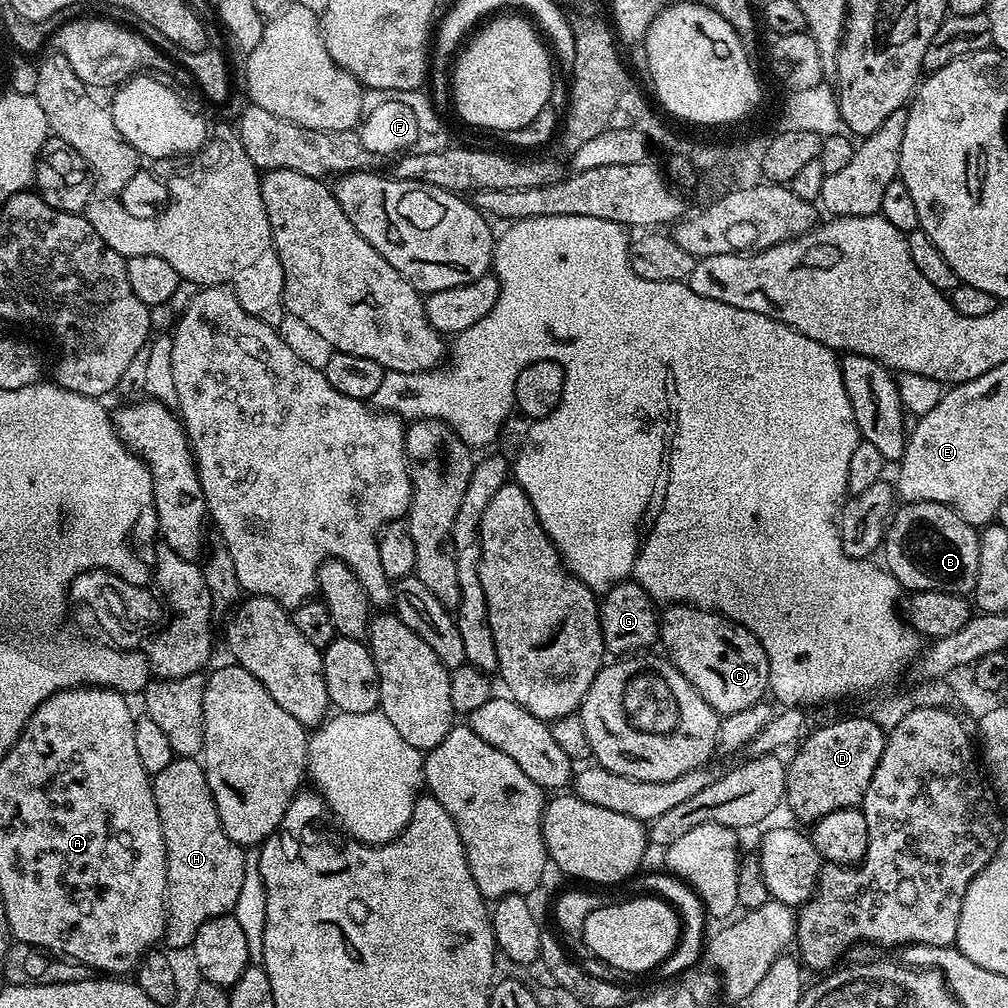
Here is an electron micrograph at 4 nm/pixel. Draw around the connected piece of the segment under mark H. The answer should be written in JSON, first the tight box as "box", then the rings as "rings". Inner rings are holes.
{"box":[151,758,246,949],"rings":[[[173,758],[166,770],[151,777],[151,782],[168,863],[163,943],[169,944],[169,949],[187,949],[202,922],[235,913],[242,878],[246,878],[246,852],[241,845],[226,838],[199,759]]]}

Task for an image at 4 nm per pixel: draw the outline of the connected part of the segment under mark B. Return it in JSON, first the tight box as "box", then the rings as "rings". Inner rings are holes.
{"box":[883,503,980,594],"rings":[[[905,503],[897,507],[884,534],[883,563],[901,589],[913,592],[972,594],[978,578],[980,533],[945,504]]]}

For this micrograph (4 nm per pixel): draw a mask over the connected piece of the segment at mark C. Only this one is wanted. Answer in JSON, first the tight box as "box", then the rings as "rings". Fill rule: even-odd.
{"box":[658,604,770,717],"rings":[[[693,604],[667,605],[659,613],[658,623],[658,644],[664,647],[663,655],[721,717],[761,703],[770,688],[768,659],[750,630]]]}

